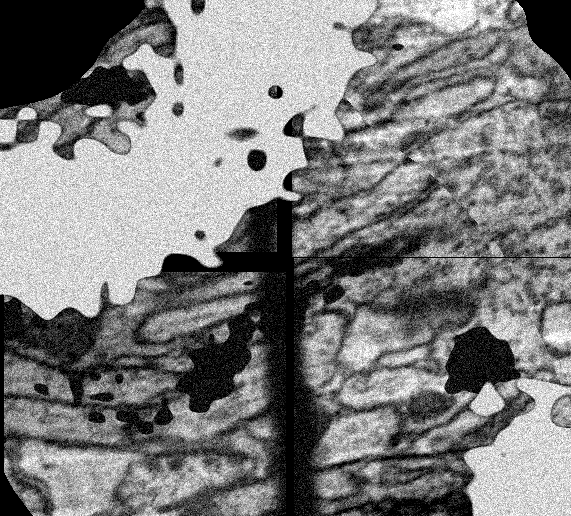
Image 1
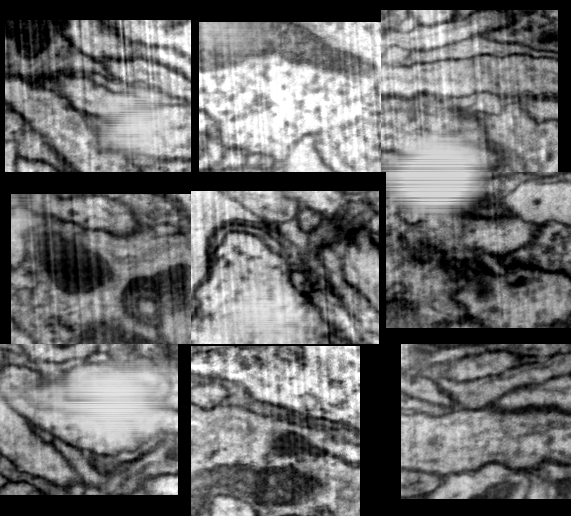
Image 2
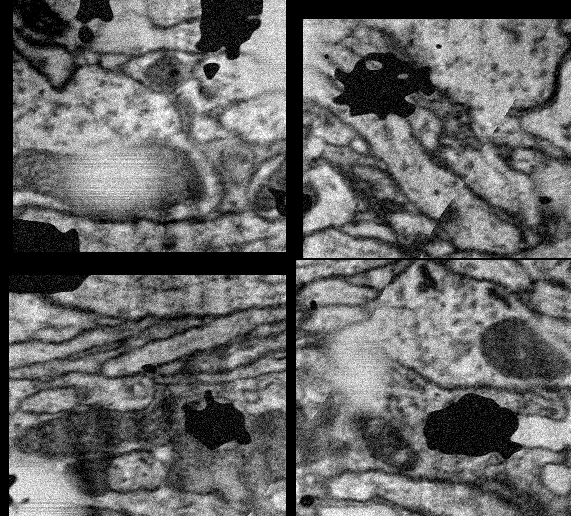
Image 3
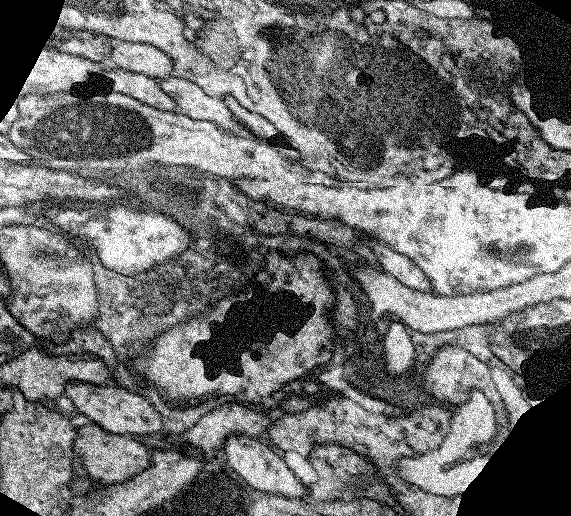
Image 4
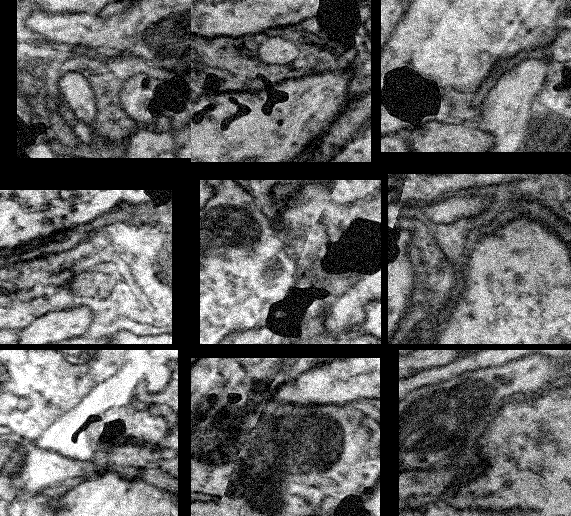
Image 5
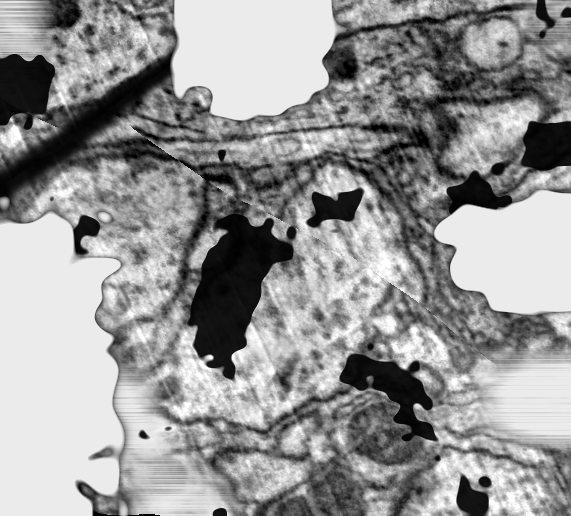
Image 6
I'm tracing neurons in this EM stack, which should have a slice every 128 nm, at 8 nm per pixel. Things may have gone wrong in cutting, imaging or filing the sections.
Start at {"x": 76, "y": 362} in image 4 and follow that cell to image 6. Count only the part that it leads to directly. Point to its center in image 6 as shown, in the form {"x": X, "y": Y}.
{"x": 310, "y": 267}

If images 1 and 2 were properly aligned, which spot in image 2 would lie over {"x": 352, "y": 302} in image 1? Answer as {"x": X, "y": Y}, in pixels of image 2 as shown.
{"x": 548, "y": 477}

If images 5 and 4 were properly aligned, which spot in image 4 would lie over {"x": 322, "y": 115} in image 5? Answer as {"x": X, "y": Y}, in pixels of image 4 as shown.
{"x": 551, "y": 253}

